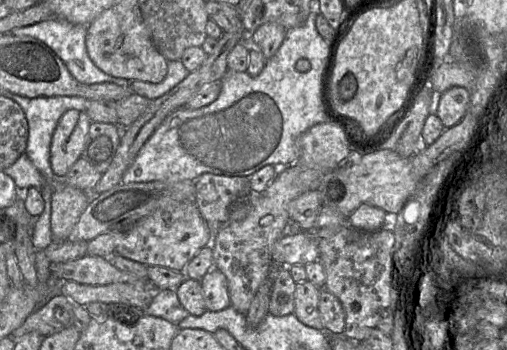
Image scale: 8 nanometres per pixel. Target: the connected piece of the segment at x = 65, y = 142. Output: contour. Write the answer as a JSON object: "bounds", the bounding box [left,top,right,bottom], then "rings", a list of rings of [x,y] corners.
{"bounds":[50,109,91,178],"rings":[[[75,109],[67,110],[59,119],[52,136],[50,147],[50,162],[53,173],[58,178],[64,178],[72,165],[82,157],[91,120],[86,112]]]}

